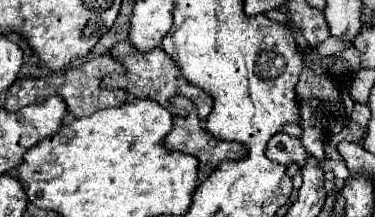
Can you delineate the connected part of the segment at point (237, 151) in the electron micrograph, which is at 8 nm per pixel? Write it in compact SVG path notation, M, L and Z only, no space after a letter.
M174 97L172 105L186 111L186 117L174 117L172 131L164 137L164 147L168 151L180 151L194 155L200 165L200 173L208 175L220 161L240 159L246 153L246 147L240 143L226 143L212 139L194 111L194 103L186 97Z

